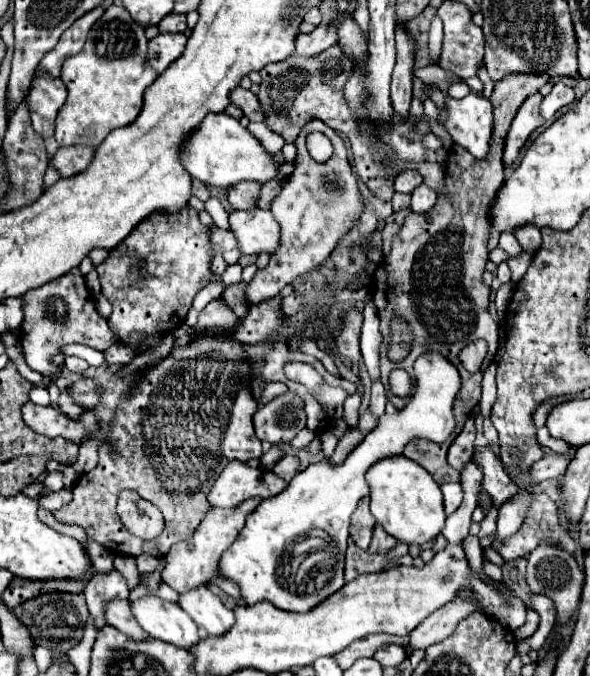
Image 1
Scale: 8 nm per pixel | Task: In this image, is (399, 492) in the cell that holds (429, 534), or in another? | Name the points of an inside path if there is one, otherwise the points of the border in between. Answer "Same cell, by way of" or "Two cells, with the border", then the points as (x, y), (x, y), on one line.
Same cell, by way of (409, 511)

